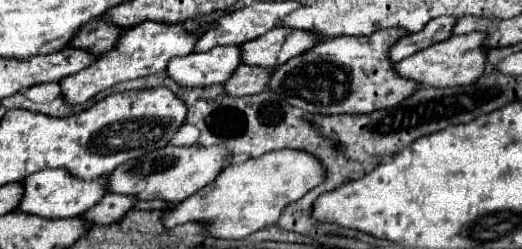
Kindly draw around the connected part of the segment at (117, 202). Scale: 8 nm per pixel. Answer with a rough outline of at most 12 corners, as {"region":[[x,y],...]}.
{"region":[[106,194],[86,212],[94,224],[116,224],[138,202],[134,196]]}

